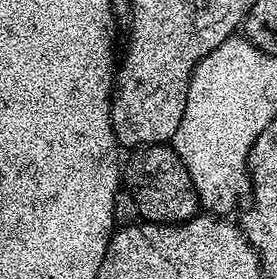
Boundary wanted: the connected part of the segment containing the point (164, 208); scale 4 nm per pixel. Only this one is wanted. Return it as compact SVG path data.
M171 145L145 146L137 149L132 159L127 159L122 170L122 182L126 192L134 196L138 204L140 218L145 222L155 222L174 226L181 222L191 222L200 210L200 201L194 184Z

